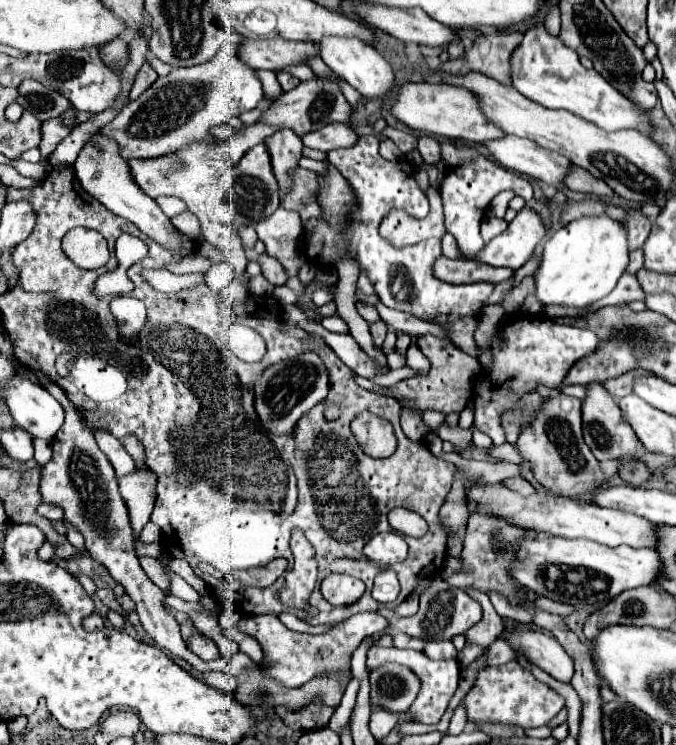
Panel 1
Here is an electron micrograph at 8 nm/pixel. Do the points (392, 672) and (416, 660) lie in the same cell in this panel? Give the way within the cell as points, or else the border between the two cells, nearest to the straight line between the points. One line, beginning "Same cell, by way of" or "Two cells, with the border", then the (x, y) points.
Two cells, with the border (371, 671), (382, 666), (384, 663), (390, 662), (409, 667), (418, 675), (421, 679), (420, 692), (415, 703), (412, 703), (409, 712)

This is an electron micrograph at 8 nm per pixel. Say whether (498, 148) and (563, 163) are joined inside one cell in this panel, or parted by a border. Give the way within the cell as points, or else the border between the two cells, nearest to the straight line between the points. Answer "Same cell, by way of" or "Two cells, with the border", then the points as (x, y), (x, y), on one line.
Same cell, by way of (562, 162)

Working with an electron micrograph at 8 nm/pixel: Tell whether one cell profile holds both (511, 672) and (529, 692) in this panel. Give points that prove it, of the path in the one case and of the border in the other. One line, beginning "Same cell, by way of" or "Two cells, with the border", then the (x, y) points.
Same cell, by way of (519, 684)

